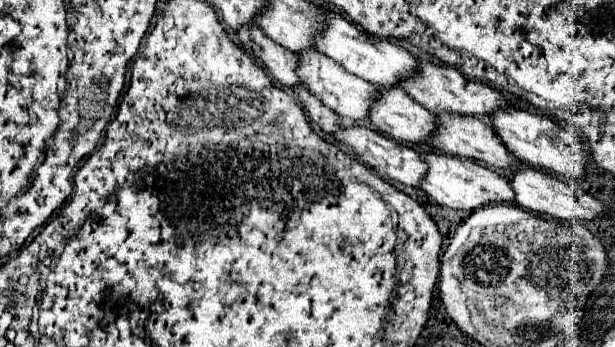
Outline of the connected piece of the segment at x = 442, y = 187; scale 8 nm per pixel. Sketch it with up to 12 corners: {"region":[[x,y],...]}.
{"region":[[423,152],[421,190],[473,212],[513,202],[501,174],[469,158]]}

